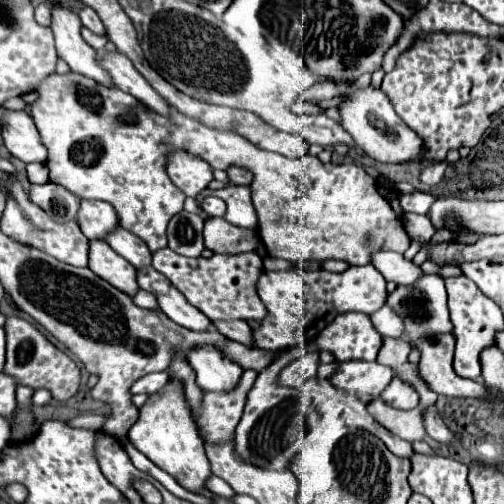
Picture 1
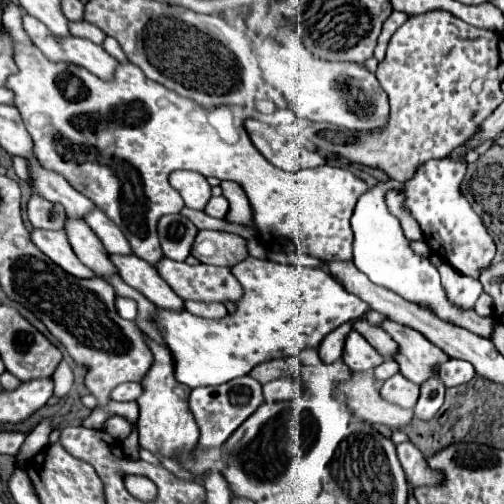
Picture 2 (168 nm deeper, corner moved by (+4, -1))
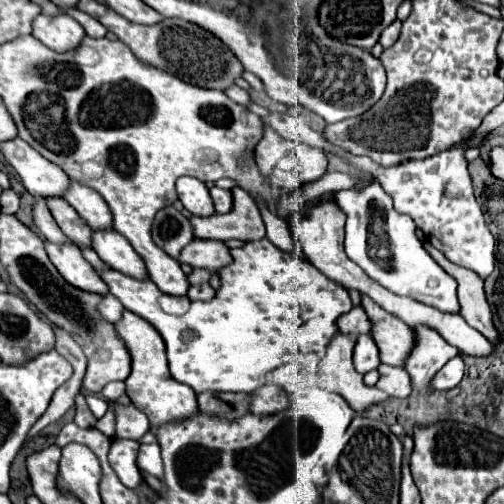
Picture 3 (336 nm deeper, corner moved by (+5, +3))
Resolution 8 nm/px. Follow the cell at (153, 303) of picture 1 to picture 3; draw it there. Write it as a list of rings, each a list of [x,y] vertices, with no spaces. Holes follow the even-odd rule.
[[[107,293],[105,299],[99,303],[99,311],[101,311],[103,319],[107,319],[109,323],[117,323],[117,321],[121,321],[125,307],[111,293]]]

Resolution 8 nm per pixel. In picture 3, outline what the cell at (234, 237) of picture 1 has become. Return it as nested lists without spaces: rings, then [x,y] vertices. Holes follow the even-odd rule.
[[[195,239],[181,251],[179,261],[191,267],[205,267],[211,271],[219,271],[221,267],[229,265],[233,257],[231,257],[229,247],[223,241]]]

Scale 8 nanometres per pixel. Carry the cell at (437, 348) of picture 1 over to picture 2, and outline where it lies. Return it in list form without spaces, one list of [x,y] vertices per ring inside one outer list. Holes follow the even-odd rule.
[[[384,319],[380,327],[398,343],[398,351],[392,359],[400,365],[400,373],[412,383],[420,385],[426,377],[430,377],[432,367],[448,359],[442,349],[432,345],[426,337],[422,337],[422,333],[410,327],[398,325],[390,319]]]

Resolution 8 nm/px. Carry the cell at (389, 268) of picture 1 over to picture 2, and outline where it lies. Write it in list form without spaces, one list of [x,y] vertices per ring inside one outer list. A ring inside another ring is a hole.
[[[396,181],[376,183],[358,199],[354,213],[352,213],[352,219],[350,219],[350,225],[354,231],[354,243],[352,243],[354,265],[372,283],[382,285],[382,287],[398,293],[406,301],[412,301],[424,309],[430,309],[440,319],[456,323],[458,327],[464,327],[476,335],[490,337],[490,329],[494,323],[492,317],[478,317],[472,309],[460,309],[454,303],[450,303],[446,297],[446,291],[440,283],[438,269],[432,265],[430,257],[418,255],[410,247],[410,241],[404,237],[404,231],[402,231],[398,217],[394,217],[386,207],[386,193],[396,187],[398,187]]]

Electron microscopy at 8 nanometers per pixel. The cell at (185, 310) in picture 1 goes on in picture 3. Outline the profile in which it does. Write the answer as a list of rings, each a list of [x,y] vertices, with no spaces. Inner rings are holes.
[[[95,231],[93,249],[111,269],[117,269],[129,277],[139,277],[141,281],[149,279],[149,273],[145,273],[145,263],[129,245],[129,241],[117,231]]]

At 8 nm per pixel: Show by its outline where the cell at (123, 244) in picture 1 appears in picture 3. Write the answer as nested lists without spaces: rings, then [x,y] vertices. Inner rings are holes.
[[[71,181],[71,189],[63,195],[63,199],[85,219],[93,231],[109,231],[113,227],[113,215],[109,213],[109,207],[93,189]]]

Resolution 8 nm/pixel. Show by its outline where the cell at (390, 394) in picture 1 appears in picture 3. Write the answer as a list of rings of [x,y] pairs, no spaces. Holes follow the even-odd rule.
[[[379,365],[379,381],[377,387],[381,391],[385,391],[389,397],[397,397],[397,399],[405,399],[411,395],[413,387],[411,387],[411,377],[403,367],[391,367],[391,365]]]

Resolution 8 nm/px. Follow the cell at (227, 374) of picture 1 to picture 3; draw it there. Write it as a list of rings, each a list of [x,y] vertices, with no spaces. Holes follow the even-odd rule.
[[[269,239],[249,241],[241,249],[231,249],[233,263],[219,271],[221,287],[211,301],[193,301],[183,315],[165,313],[157,299],[163,295],[153,281],[139,281],[127,277],[115,269],[99,271],[103,281],[125,309],[149,321],[163,337],[167,345],[167,361],[173,379],[187,383],[195,393],[203,391],[253,391],[253,365],[283,365],[299,353],[323,351],[329,341],[337,335],[337,319],[347,313],[351,305],[349,291],[341,285],[331,285],[329,279],[317,271],[309,261],[297,259],[291,253],[277,249]]]

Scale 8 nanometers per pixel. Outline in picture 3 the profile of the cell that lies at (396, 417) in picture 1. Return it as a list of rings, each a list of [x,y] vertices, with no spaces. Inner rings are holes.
[[[337,333],[331,339],[327,345],[327,355],[319,363],[319,385],[327,391],[339,393],[351,409],[363,413],[371,405],[387,401],[389,395],[363,383],[363,375],[357,373],[351,363],[353,345],[355,341],[343,333]]]

